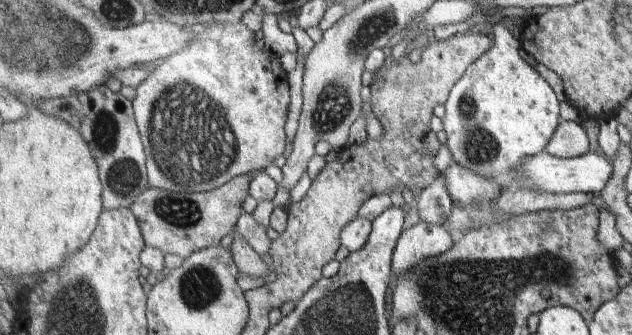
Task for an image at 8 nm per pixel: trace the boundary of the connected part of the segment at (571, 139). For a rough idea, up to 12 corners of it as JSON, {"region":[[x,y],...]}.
{"region":[[564,121],[545,151],[558,158],[589,153],[579,122]]}

